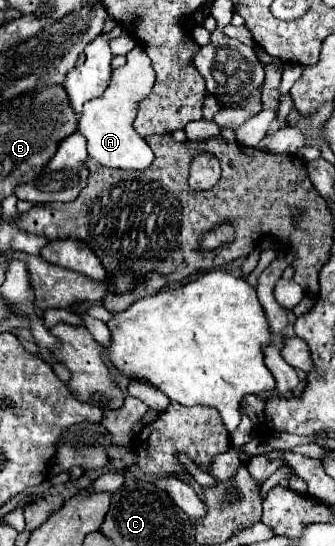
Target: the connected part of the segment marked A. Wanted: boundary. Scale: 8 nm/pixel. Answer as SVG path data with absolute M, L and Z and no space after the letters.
M138 45L126 55L126 65L112 69L112 77L108 81L106 91L98 99L90 99L84 103L84 111L78 119L78 133L88 141L88 155L94 157L104 167L114 169L148 169L154 153L148 143L136 133L134 117L138 103L150 95L156 83L156 73L144 49Z

